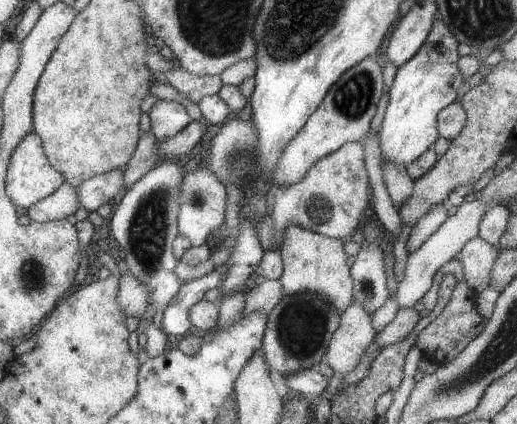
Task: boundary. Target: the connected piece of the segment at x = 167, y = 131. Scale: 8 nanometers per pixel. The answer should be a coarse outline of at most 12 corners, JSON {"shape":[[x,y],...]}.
{"shape":[[162,99],[147,115],[156,141],[192,120],[181,104]]}

